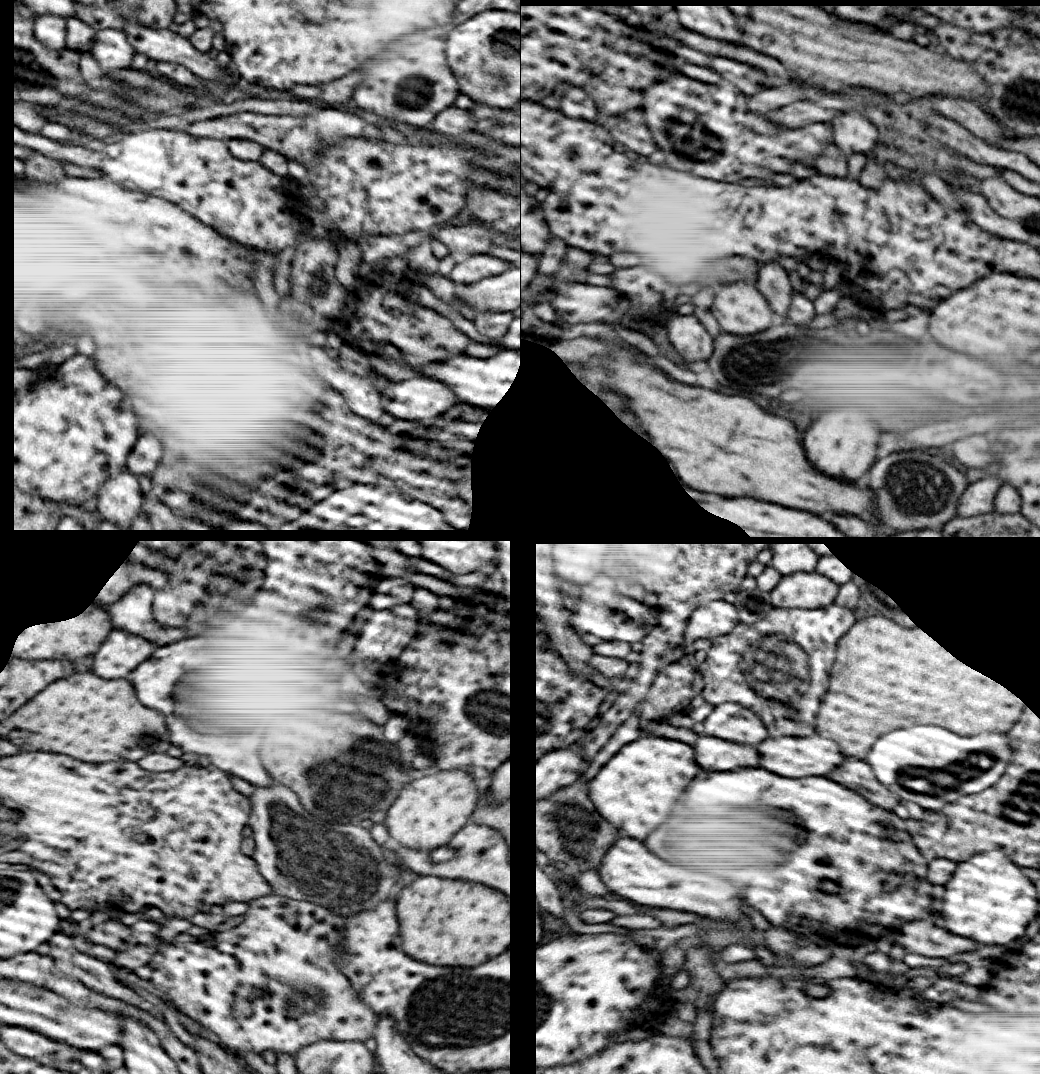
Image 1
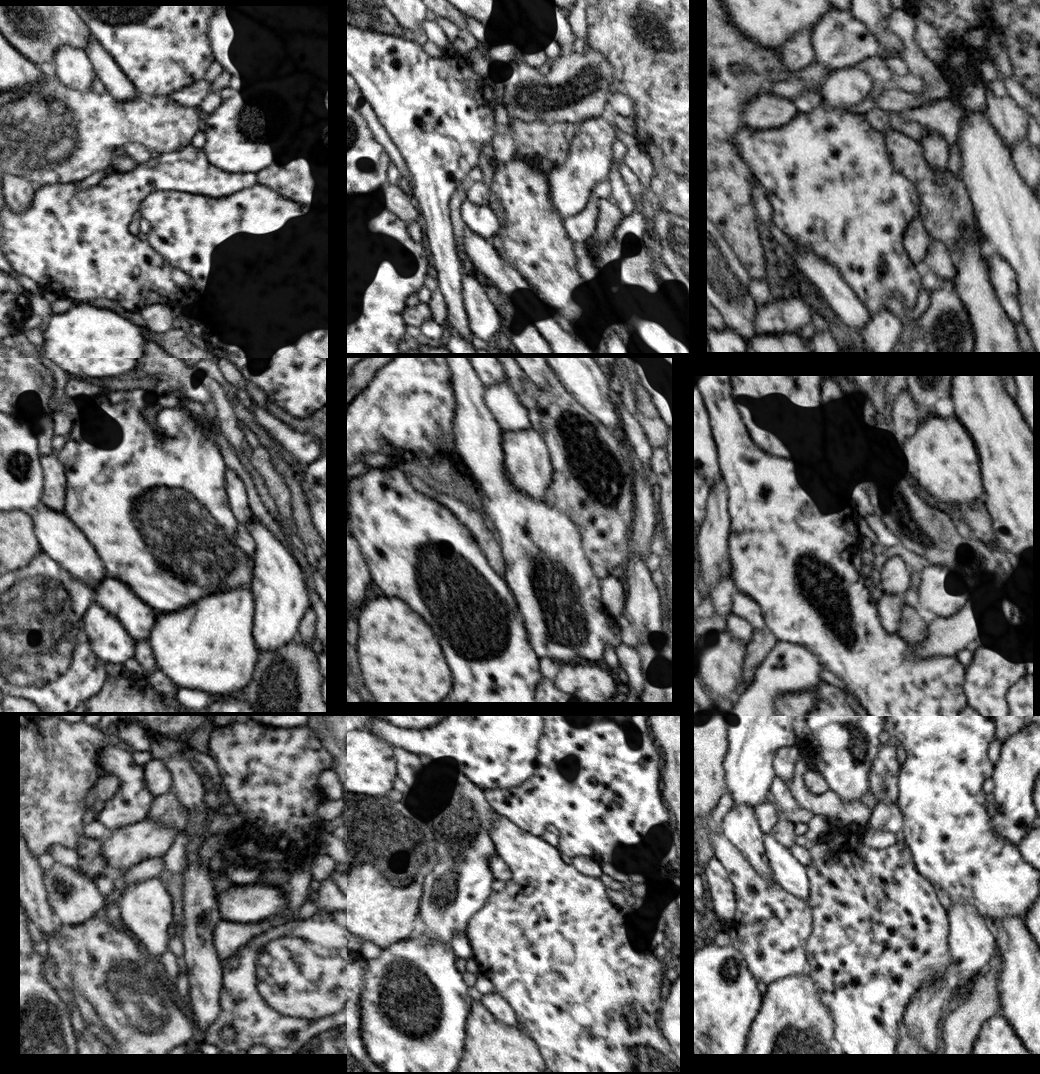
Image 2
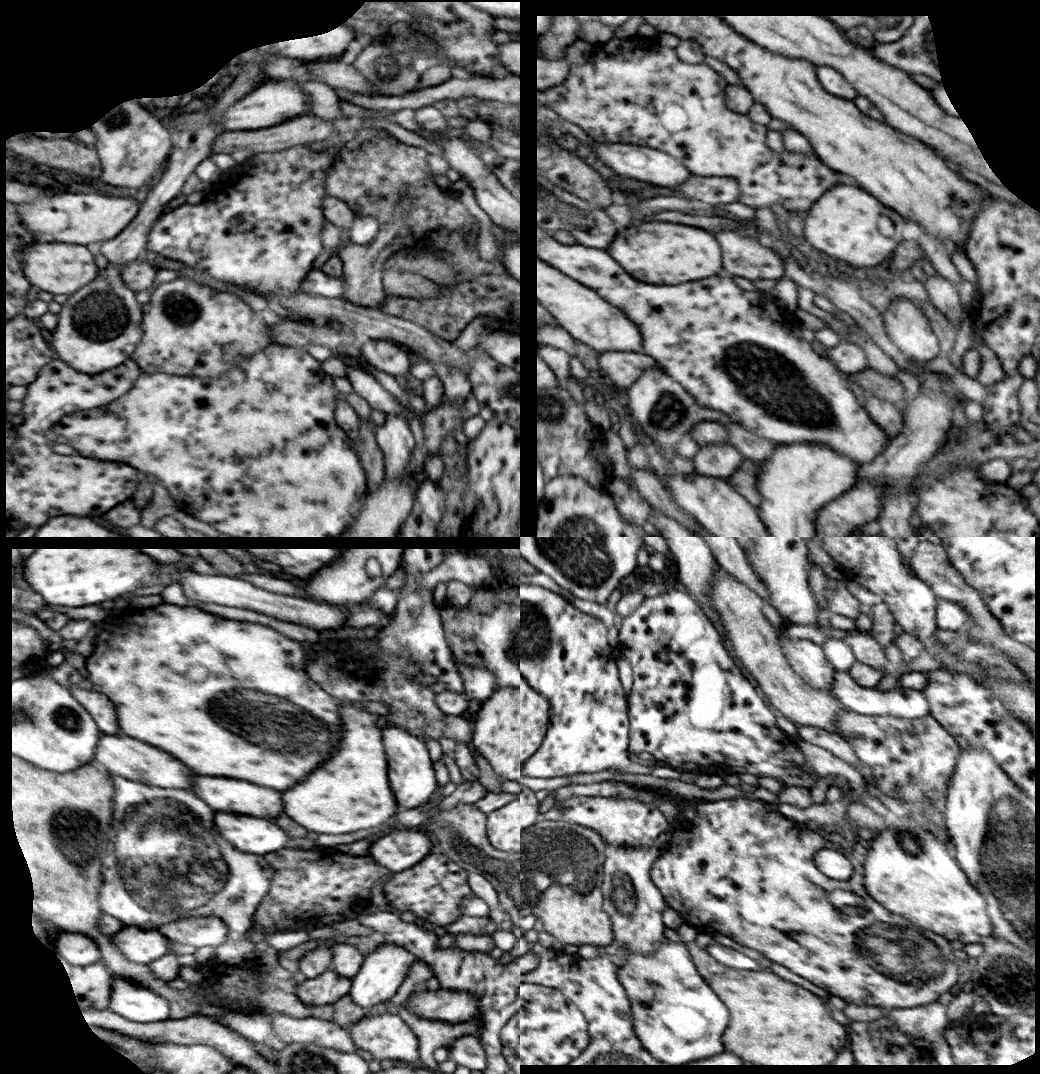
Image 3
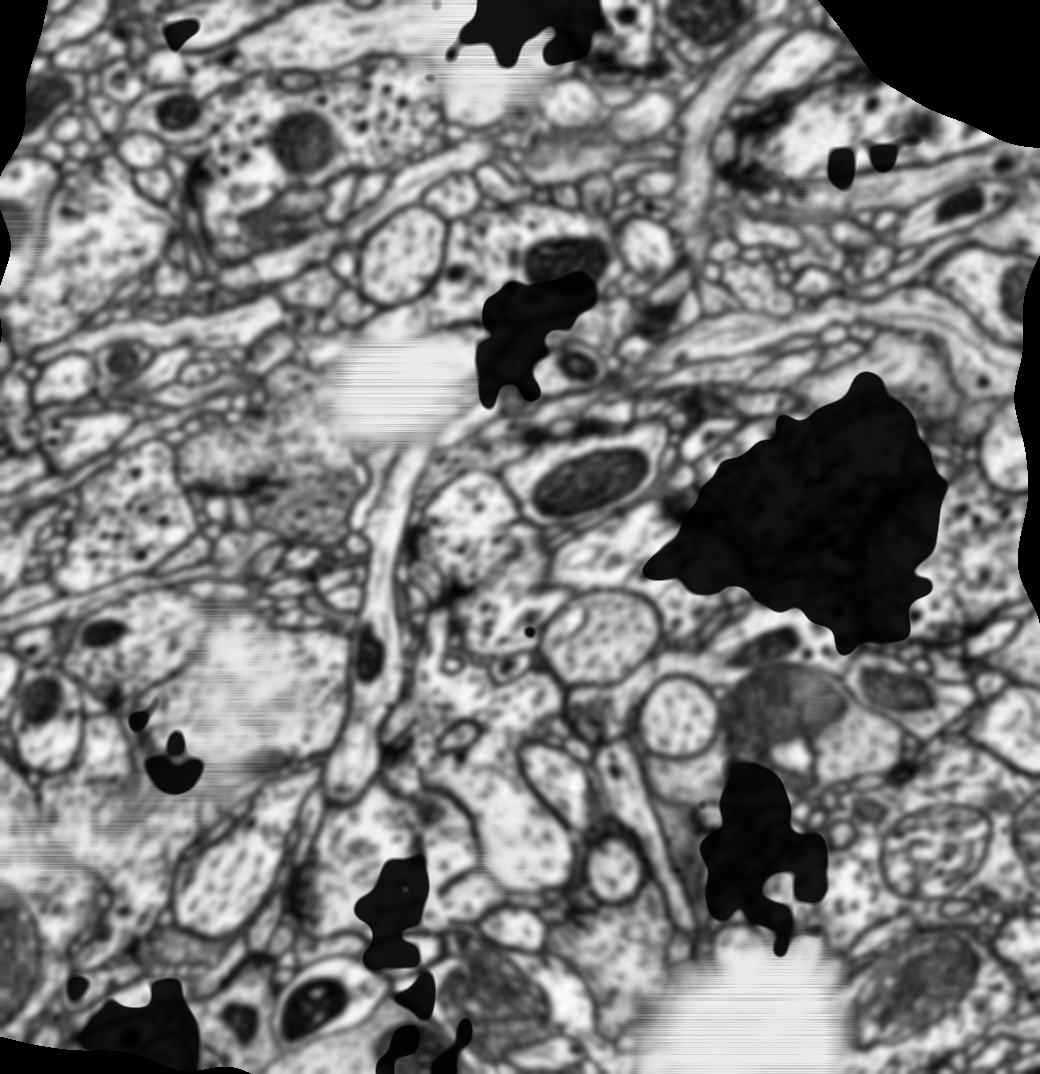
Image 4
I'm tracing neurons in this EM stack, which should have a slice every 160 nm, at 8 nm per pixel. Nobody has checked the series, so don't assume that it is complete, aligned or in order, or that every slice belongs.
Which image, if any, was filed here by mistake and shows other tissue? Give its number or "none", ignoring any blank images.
none

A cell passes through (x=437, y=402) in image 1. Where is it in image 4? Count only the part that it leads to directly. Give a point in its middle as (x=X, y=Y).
(x=67, y=380)

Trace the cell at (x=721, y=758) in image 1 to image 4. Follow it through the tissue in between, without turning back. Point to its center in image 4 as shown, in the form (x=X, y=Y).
(x=462, y=902)

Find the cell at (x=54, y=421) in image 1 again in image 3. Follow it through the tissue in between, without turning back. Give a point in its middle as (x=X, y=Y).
(x=636, y=93)

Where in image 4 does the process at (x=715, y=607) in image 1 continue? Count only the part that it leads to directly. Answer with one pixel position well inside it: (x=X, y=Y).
(x=550, y=1055)

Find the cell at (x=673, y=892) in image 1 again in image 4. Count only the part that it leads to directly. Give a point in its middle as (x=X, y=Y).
(x=561, y=782)

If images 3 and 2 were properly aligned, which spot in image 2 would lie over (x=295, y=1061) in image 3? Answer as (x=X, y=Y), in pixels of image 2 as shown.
(x=47, y=861)

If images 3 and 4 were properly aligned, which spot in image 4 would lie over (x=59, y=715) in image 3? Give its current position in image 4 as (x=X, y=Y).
(x=333, y=978)

